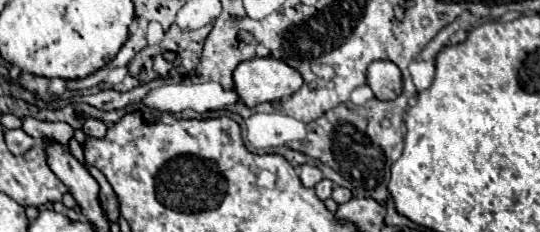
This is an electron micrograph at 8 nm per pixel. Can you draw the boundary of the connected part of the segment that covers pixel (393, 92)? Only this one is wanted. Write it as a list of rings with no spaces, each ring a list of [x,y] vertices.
[[[387,59],[373,61],[367,71],[367,85],[373,89],[375,97],[381,101],[397,99],[403,91],[401,71],[393,61],[387,61]]]

